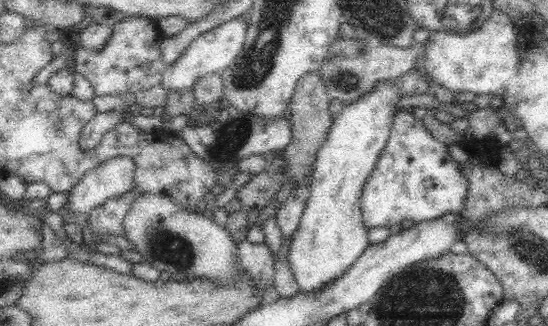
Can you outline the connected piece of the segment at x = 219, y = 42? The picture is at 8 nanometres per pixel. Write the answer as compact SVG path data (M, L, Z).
M233 18L220 24L218 27L202 32L191 41L191 44L183 50L181 56L172 62L163 73L160 85L165 90L191 89L197 78L203 78L205 74L215 72L222 75L223 71L237 58L243 48L246 37L247 25L245 21Z

